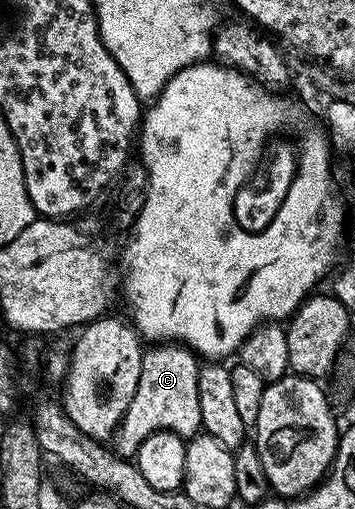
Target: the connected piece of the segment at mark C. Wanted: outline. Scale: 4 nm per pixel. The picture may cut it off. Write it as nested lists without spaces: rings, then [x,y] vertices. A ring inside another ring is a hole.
[[[159,342],[143,353],[141,378],[137,378],[137,394],[129,402],[129,410],[121,418],[113,437],[115,455],[134,458],[141,442],[154,432],[168,431],[184,438],[200,435],[201,397],[197,395],[200,361],[190,348],[174,342]]]

